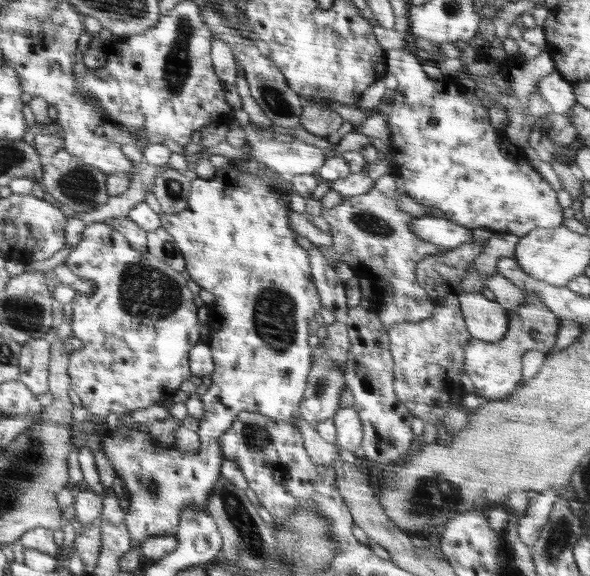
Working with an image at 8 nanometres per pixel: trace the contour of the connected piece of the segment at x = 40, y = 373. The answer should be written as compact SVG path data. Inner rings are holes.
M43 337L28 340L21 345L18 359L18 380L22 381L34 396L48 392L50 343Z

